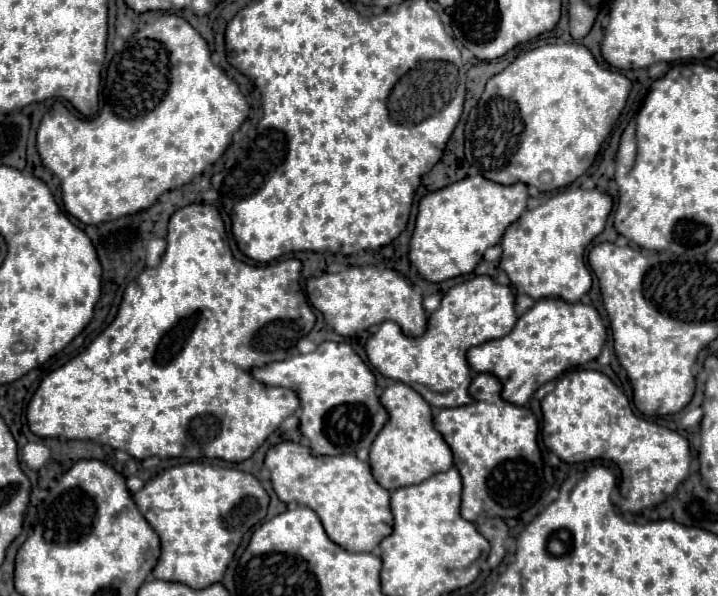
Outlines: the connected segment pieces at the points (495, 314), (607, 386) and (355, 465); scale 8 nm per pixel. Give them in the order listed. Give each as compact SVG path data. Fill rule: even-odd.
M475 276L455 284L443 296L441 306L429 316L429 326L419 338L405 338L395 322L383 322L367 340L365 354L369 364L383 376L399 380L417 390L433 408L455 408L473 402L467 388L471 370L465 352L471 346L503 338L515 324L515 292L495 284L489 276Z
M571 370L565 376L561 376L555 388L541 400L541 412L543 412L541 440L545 448L555 452L563 462L575 464L589 460L609 460L619 466L623 476L619 484L621 500L617 502L617 506L621 510L641 512L643 508L649 508L661 502L665 496L673 494L675 488L689 476L691 454L689 454L687 438L665 426L635 416L627 396L605 374L597 370Z
M281 442L267 450L265 468L271 474L271 484L273 484L275 494L279 496L279 500L285 504L299 502L301 506L311 508L319 516L327 536L343 550L373 552L373 550L377 550L379 542L387 534L391 534L393 516L389 510L389 492L375 482L375 478L371 474L371 466L367 462L361 462L355 456L311 456L307 446L301 446L297 442Z

